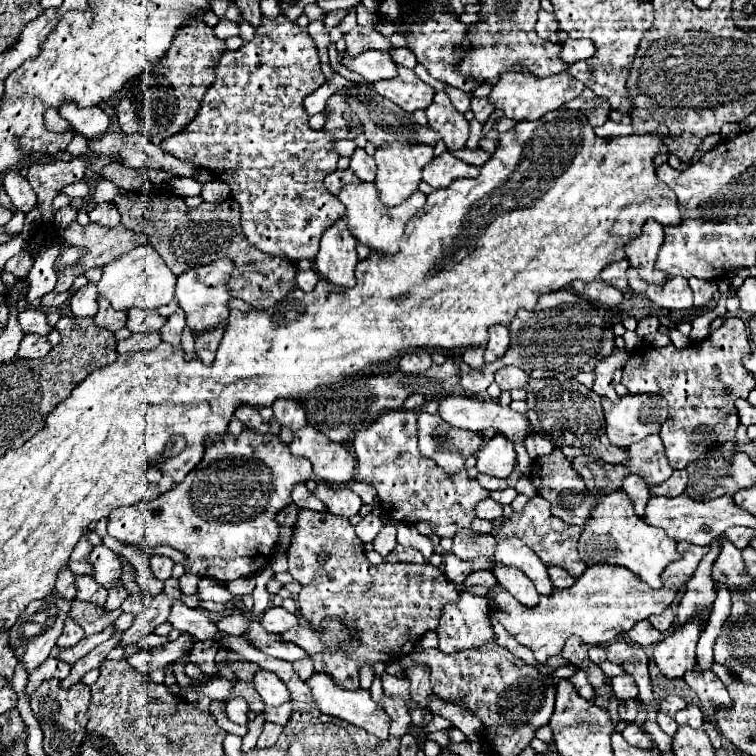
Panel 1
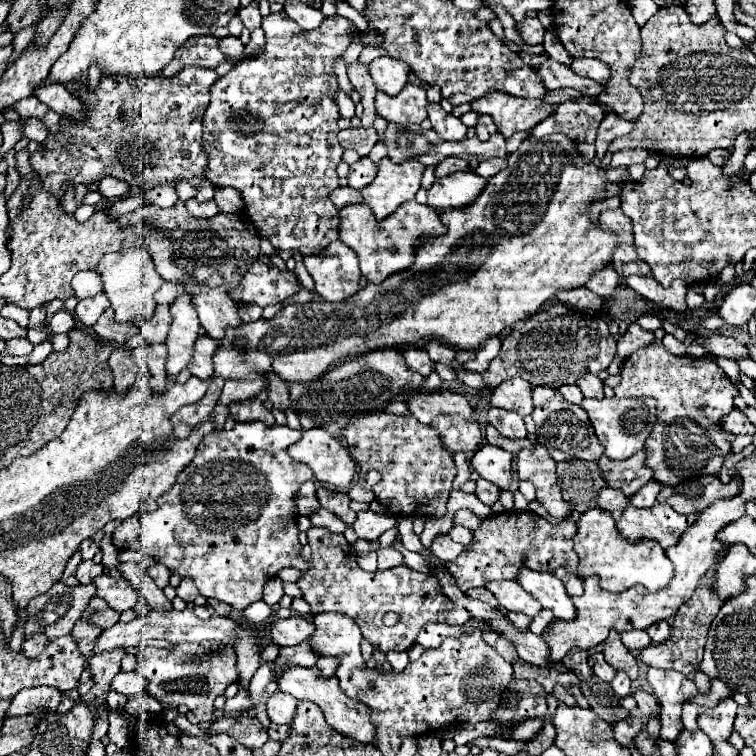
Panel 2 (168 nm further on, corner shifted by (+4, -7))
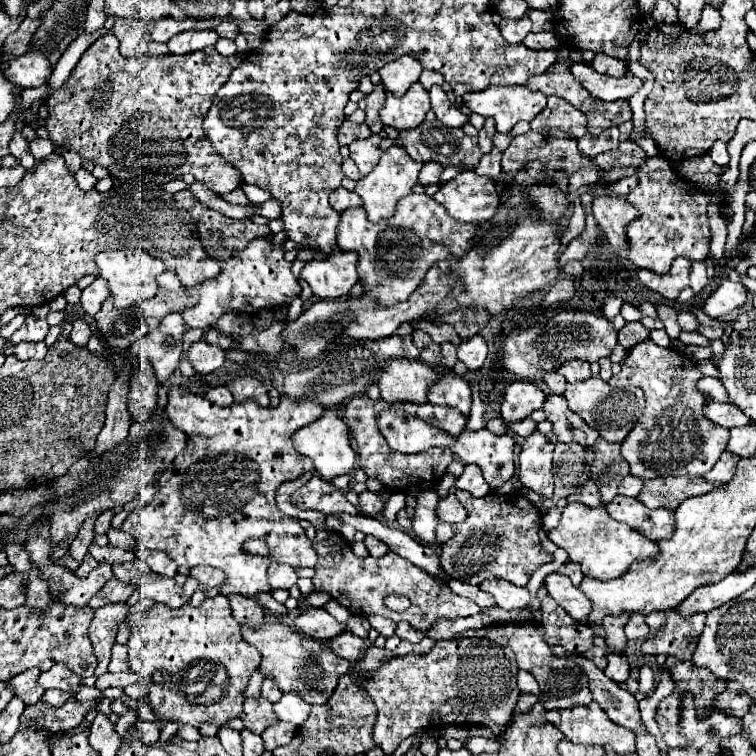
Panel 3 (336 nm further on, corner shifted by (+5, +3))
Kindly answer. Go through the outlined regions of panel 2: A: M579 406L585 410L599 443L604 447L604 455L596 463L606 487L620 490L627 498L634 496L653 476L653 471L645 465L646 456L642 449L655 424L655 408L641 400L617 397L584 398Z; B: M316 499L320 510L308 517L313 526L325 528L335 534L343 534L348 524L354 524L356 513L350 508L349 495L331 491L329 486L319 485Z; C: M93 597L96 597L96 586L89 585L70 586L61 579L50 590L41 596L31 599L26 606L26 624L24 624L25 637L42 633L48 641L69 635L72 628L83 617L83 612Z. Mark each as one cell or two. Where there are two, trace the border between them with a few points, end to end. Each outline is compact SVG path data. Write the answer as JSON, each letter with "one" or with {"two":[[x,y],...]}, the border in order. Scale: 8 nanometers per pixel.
{"A":{"two":[[641,450],[639,449],[625,459],[612,459],[604,455]]},"B":{"two":[[320,508],[323,507],[328,511],[332,511],[347,524]]},"C":"one"}

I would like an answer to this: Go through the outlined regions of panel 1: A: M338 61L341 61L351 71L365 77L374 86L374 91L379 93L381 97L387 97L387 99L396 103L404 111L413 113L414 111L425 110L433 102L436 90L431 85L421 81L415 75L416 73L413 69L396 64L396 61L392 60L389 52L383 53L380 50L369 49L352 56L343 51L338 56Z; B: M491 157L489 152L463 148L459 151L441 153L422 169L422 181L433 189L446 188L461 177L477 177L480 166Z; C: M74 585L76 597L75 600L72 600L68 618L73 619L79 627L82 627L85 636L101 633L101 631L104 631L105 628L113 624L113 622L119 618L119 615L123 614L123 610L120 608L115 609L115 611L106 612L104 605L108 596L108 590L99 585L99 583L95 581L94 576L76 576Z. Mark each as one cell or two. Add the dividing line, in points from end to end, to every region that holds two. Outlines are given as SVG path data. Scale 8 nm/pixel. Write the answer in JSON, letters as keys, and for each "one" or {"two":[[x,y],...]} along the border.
{"A":{"two":[[396,64],[396,74],[394,76],[377,80],[372,84]]},"B":{"two":[[451,153],[460,160],[479,166]]},"C":{"two":[[75,600],[88,601],[103,607]]}}

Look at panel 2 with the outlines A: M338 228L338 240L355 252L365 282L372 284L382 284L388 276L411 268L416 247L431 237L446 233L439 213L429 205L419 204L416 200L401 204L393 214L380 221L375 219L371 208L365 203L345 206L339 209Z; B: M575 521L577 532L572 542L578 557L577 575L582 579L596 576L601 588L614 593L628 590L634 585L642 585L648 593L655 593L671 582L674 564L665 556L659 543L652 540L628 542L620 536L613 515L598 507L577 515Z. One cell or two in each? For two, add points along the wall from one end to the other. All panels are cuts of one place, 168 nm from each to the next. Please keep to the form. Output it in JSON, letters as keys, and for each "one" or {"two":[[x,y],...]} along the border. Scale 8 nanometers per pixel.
{"A":"one","B":"one"}

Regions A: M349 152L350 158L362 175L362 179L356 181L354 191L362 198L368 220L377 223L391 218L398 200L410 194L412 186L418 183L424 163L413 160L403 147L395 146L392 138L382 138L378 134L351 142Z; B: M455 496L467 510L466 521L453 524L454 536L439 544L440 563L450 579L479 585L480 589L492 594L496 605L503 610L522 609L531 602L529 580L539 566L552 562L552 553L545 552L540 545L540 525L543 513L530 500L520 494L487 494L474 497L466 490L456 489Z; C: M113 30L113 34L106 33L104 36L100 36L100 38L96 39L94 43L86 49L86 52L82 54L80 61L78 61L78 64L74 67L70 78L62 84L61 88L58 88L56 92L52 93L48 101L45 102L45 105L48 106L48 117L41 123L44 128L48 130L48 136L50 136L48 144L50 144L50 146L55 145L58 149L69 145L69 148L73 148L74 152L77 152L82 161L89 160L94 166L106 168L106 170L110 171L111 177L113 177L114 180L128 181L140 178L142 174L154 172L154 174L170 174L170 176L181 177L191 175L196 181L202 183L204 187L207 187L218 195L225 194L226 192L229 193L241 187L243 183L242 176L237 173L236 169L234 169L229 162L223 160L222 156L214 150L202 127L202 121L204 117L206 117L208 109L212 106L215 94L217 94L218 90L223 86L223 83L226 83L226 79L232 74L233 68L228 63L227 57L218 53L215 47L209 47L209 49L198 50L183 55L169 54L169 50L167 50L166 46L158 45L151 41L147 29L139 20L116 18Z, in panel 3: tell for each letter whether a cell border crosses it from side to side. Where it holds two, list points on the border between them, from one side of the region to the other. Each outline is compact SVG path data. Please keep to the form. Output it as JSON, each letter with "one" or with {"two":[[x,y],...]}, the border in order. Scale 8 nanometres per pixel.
{"A":{"two":[[393,145],[379,158],[377,164],[362,177]]},"B":{"two":[[478,584],[490,577],[501,577],[516,585],[527,586]]},"C":{"two":[[113,34],[118,41],[118,49],[123,55],[146,54],[156,56],[168,54]]}}

